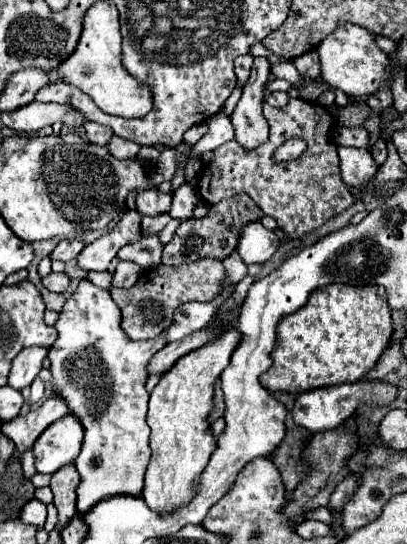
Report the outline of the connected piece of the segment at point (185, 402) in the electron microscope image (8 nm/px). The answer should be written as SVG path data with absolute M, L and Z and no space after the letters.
M230 319L214 341L180 357L172 369L160 377L158 385L150 393L148 425L152 429L152 461L146 471L142 499L152 511L174 513L196 497L200 489L200 475L216 449L216 439L210 431L214 383L230 363L230 357L242 343L242 337L244 335L238 331L238 319Z

